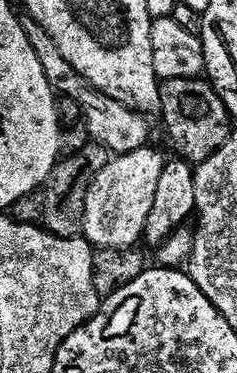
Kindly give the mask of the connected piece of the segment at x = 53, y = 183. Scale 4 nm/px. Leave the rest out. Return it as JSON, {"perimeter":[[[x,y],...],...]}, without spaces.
{"perimeter":[[[89,141],[82,151],[74,155],[66,154],[54,167],[52,173],[45,178],[36,192],[37,216],[36,222],[53,235],[77,237],[82,234],[85,225],[85,206],[87,193],[95,181],[95,177],[109,164],[111,152],[96,141]]]}

